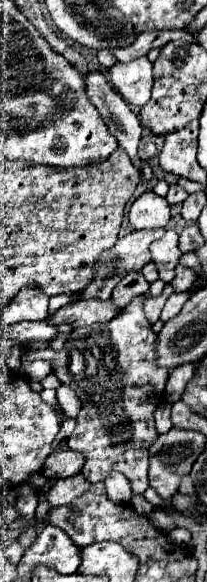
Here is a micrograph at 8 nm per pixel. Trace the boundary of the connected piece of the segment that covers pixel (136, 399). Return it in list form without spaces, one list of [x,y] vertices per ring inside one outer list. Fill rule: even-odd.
[[[147,295],[135,297],[135,301],[109,323],[75,329],[59,353],[43,349],[47,355],[43,353],[41,359],[51,361],[59,381],[75,389],[83,403],[75,419],[77,427],[67,445],[71,451],[79,451],[85,457],[81,473],[91,483],[103,481],[111,471],[123,473],[131,483],[143,467],[147,471],[151,441],[159,437],[153,421],[157,409],[153,401],[163,395],[171,369],[161,369],[157,365],[157,351],[153,345],[157,335],[145,319],[145,299]]]

